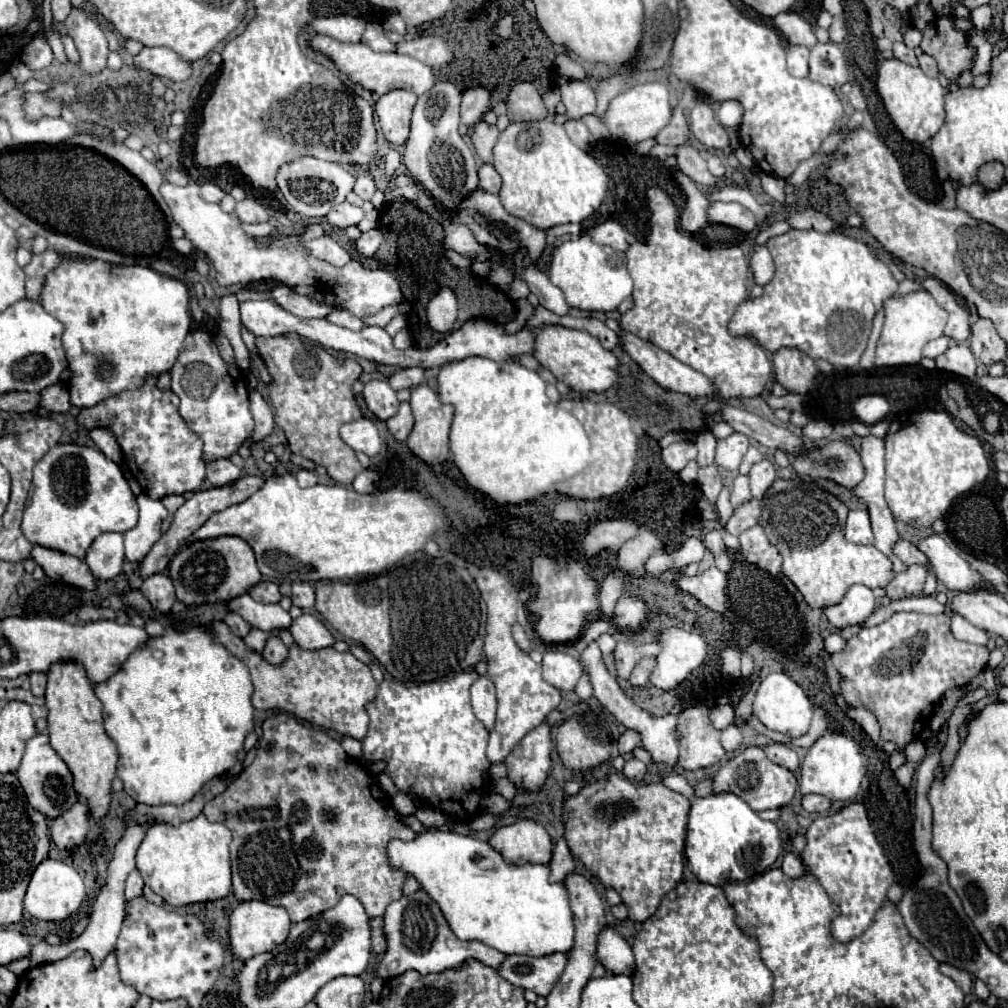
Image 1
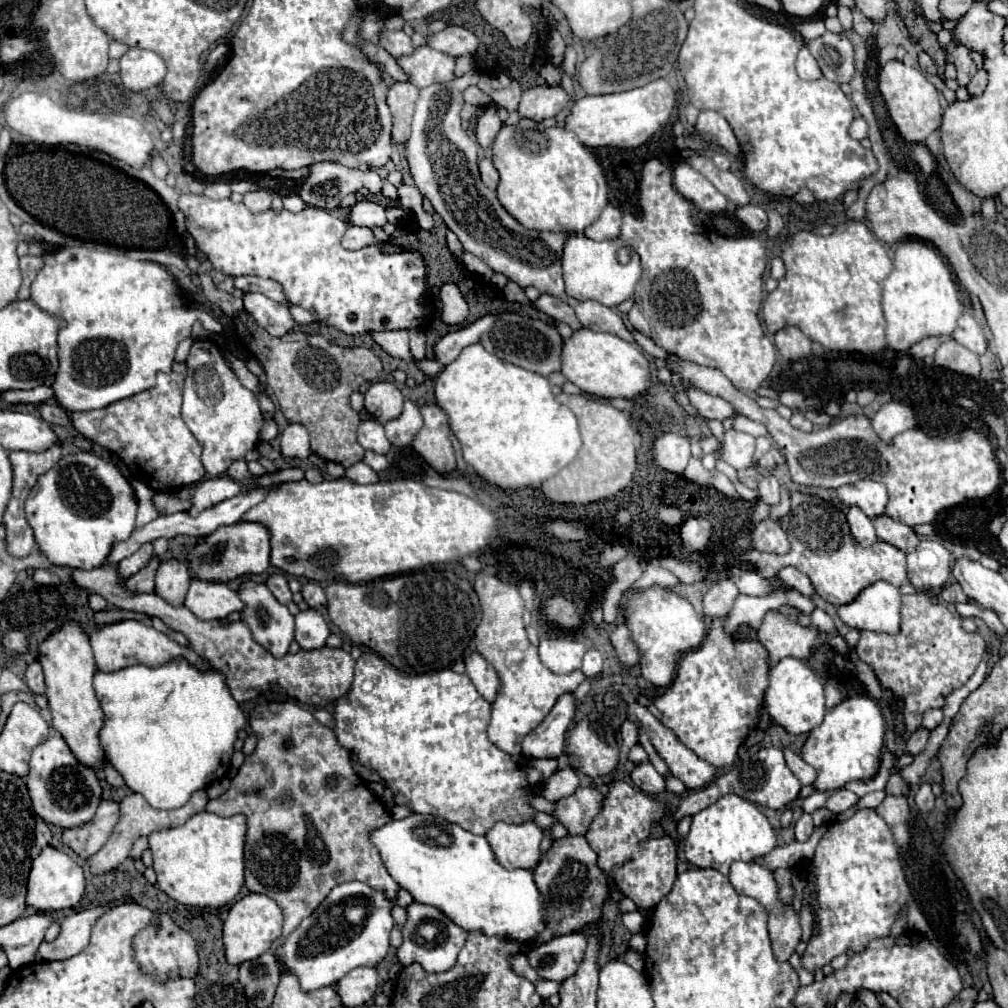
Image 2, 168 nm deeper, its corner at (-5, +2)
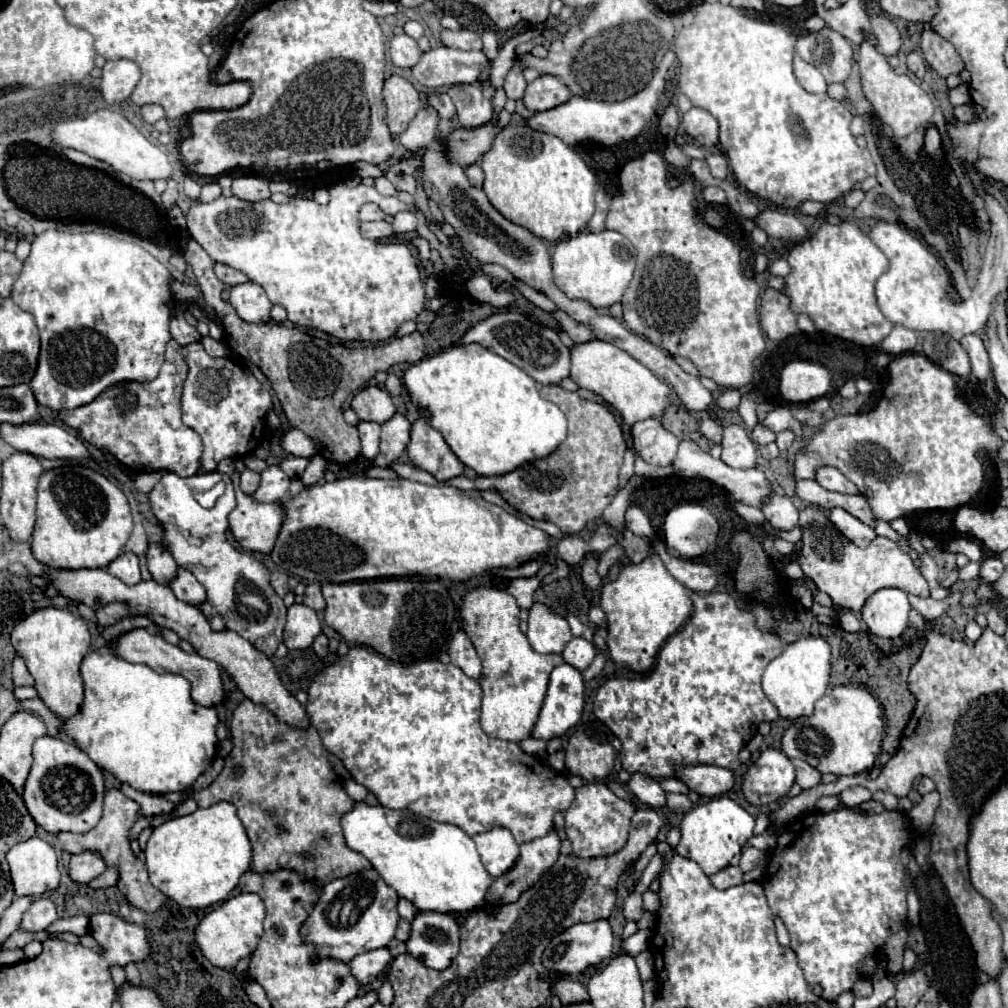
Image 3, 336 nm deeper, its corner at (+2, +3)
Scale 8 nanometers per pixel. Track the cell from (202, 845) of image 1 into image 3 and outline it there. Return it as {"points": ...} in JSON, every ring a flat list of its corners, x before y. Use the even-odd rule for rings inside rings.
{"points":[[216,802,188,816,166,820,154,828,146,844,150,882,162,894,186,908,206,908,224,902,236,888,238,878,250,868,250,860,250,840,230,802]]}

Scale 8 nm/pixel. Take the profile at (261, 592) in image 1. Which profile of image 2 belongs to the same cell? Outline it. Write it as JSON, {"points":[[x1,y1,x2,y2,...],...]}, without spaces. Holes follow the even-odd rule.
{"points":[[273,575,273,577,269,577,265,585,269,587,269,591,275,595,275,599,277,599,279,603,283,603,283,605,291,603,291,591,289,591,287,579,285,579,283,575]]}

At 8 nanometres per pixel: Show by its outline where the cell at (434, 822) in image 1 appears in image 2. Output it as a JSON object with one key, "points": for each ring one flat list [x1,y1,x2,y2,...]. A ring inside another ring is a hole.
{"points":[[523,821,519,825,495,823,485,839,489,841,497,861,507,869,533,869,543,855,543,829,533,821]]}

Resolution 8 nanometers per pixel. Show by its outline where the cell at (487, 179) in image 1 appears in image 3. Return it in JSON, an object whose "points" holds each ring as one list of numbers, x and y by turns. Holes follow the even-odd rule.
{"points":[[478,164,468,166,468,168,466,168,466,176,468,176,468,180,472,182,472,186,482,188,482,182,484,182,484,172,482,172,482,168,480,168]]}

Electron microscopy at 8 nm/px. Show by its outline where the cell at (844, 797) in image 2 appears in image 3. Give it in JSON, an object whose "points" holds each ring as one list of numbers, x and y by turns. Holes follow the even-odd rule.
{"points":[[854,786,854,788,846,788,840,794,840,800,852,808,852,806,860,806,862,802,872,800,872,792,868,788,864,788,864,786]]}

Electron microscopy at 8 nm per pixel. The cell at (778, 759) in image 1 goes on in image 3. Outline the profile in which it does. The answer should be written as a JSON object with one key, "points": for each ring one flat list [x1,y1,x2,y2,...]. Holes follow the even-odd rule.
{"points":[[792,760,794,762,794,766,796,766,796,782,806,790,806,788,814,788,814,786,818,786,820,784,820,778,822,778,822,774,816,770,816,768,812,768,808,762,804,762,804,760]]}

